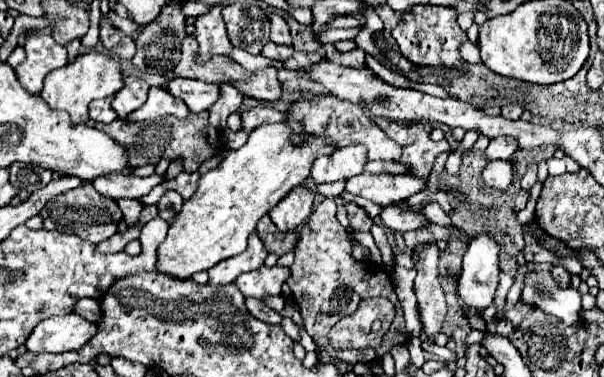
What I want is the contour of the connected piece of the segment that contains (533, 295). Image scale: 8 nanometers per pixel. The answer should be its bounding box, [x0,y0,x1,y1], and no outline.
[521,271,581,325]

